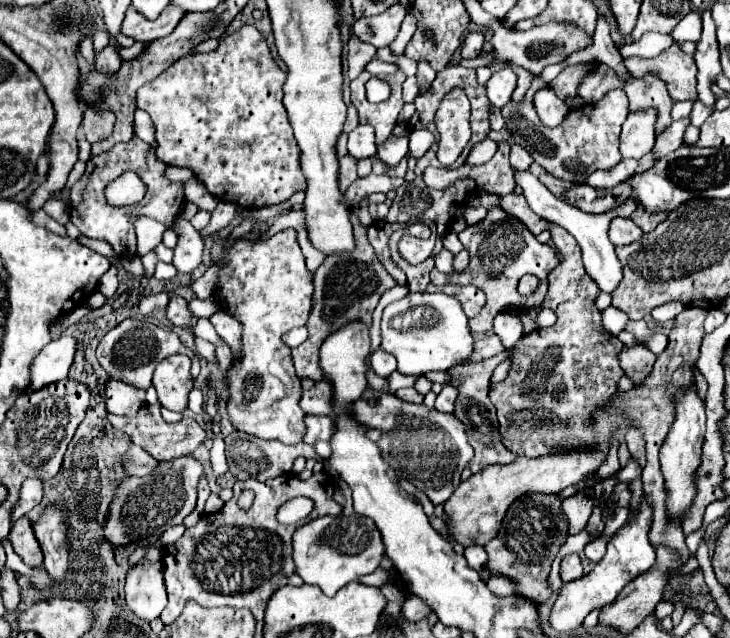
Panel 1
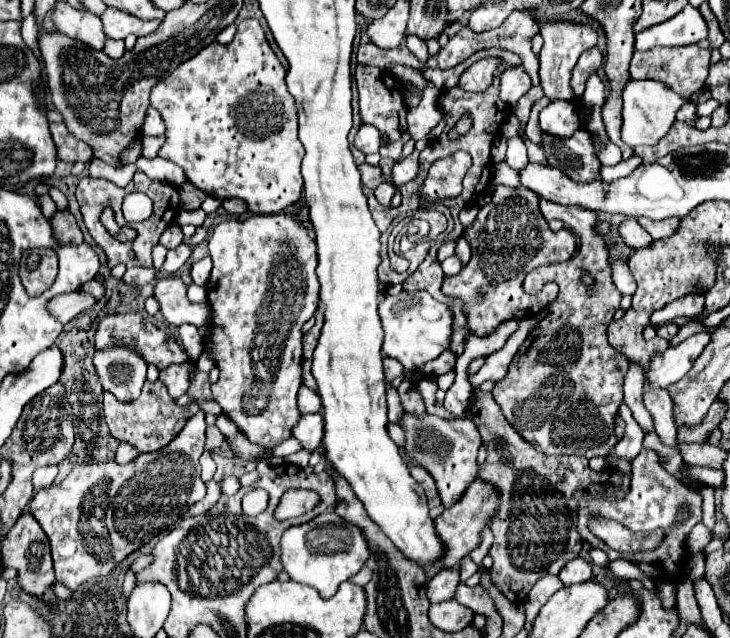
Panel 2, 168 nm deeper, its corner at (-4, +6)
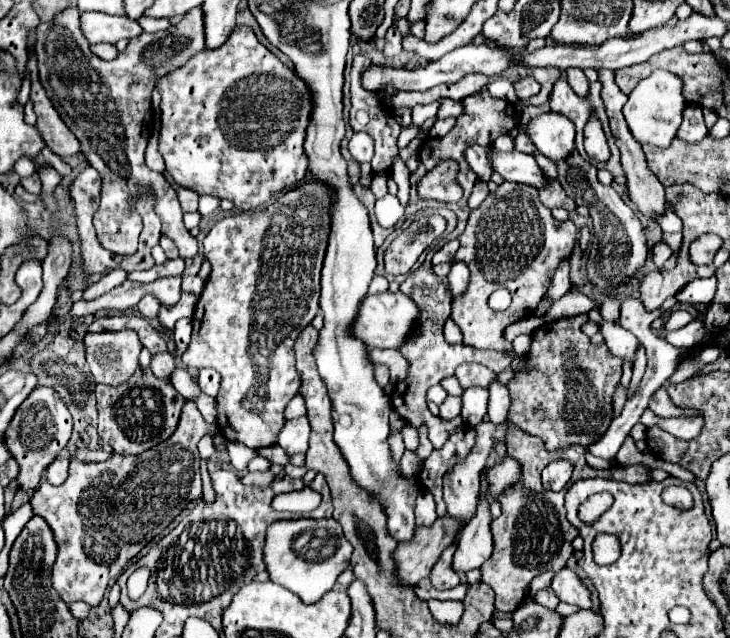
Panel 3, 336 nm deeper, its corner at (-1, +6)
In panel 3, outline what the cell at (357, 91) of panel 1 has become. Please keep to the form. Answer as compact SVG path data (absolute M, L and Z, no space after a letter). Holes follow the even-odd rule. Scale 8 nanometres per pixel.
M358 54L354 56L354 64L352 64L352 108L350 108L350 128L354 132L366 132L374 138L374 158L372 158L372 170L374 172L390 172L392 170L392 160L398 156L398 146L396 146L396 140L398 140L398 134L400 134L400 124L396 122L396 118L392 118L392 112L390 110L384 110L382 104L376 100L376 94L374 92L368 92L362 88L362 82L360 82L360 76L362 76L362 70L370 66L370 60L364 56L364 54Z

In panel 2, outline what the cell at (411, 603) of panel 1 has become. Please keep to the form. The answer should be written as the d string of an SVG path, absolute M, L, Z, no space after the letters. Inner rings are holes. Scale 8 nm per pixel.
M451 568L441 570L427 584L427 598L429 598L429 602L437 604L437 602L451 600L455 590L457 590L457 584L459 584L459 572L457 570L451 570Z

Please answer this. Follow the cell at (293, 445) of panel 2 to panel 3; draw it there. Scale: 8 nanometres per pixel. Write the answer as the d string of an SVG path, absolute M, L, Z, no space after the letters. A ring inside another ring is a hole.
M228 442L228 456L236 470L246 470L248 462L256 456L256 450L252 450L240 442Z

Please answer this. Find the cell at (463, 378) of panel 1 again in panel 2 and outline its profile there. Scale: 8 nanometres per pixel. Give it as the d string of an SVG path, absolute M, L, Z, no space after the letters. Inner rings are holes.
M475 390L473 398L465 410L465 416L471 418L481 434L483 444L487 446L487 460L479 468L479 476L487 482L493 482L501 494L501 506L493 518L491 530L493 530L493 544L489 548L489 556L493 558L491 566L491 580L493 584L507 596L509 602L519 602L523 604L527 600L529 590L533 584L545 576L545 574L559 574L559 570L573 558L579 556L583 548L583 538L577 532L577 508L583 498L593 498L595 494L599 496L609 496L609 498L625 498L629 490L629 476L623 476L617 470L603 470L603 472L593 472L587 466L587 458L573 458L573 456L545 456L537 454L529 442L525 442L511 426L505 422L505 416L499 408L499 404L493 400L489 392Z

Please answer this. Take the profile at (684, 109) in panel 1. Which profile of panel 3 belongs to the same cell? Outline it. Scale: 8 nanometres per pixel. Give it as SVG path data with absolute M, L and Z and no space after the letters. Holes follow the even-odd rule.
M688 104L683 112L683 121L680 130L678 130L678 138L684 142L700 142L708 136L708 128L704 124L702 107L695 104Z

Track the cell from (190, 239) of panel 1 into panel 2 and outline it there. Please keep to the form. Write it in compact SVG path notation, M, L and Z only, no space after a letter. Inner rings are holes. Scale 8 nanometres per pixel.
M181 244L175 250L169 250L167 260L163 264L163 270L165 272L177 272L189 260L191 252L193 252L193 246L189 246L189 244Z

